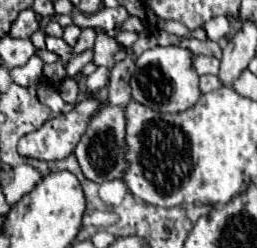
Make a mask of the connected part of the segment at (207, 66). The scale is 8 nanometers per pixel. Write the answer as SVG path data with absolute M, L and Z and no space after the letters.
M197 55L193 61L193 67L199 76L205 74L216 75L219 72L219 66L219 59L202 55Z

